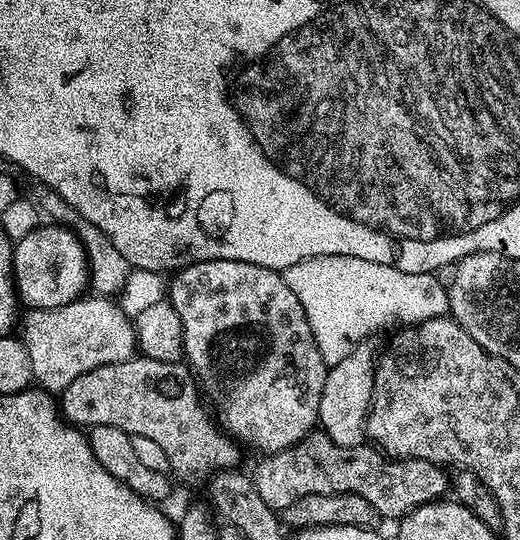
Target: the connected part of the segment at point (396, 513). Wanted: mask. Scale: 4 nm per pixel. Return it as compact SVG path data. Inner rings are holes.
M314 430L308 436L304 436L294 448L266 455L262 460L265 461L258 466L257 472L252 473L253 485L255 490L259 490L259 498L263 498L263 502L267 502L267 506L275 510L291 506L291 502L299 502L299 498L307 494L350 492L371 502L371 506L375 506L377 513L386 521L397 522L408 512L414 512L419 506L442 499L451 488L450 477L442 465L432 464L426 460L386 458L373 446L340 448L335 446L335 442L331 442L331 438L323 430Z

